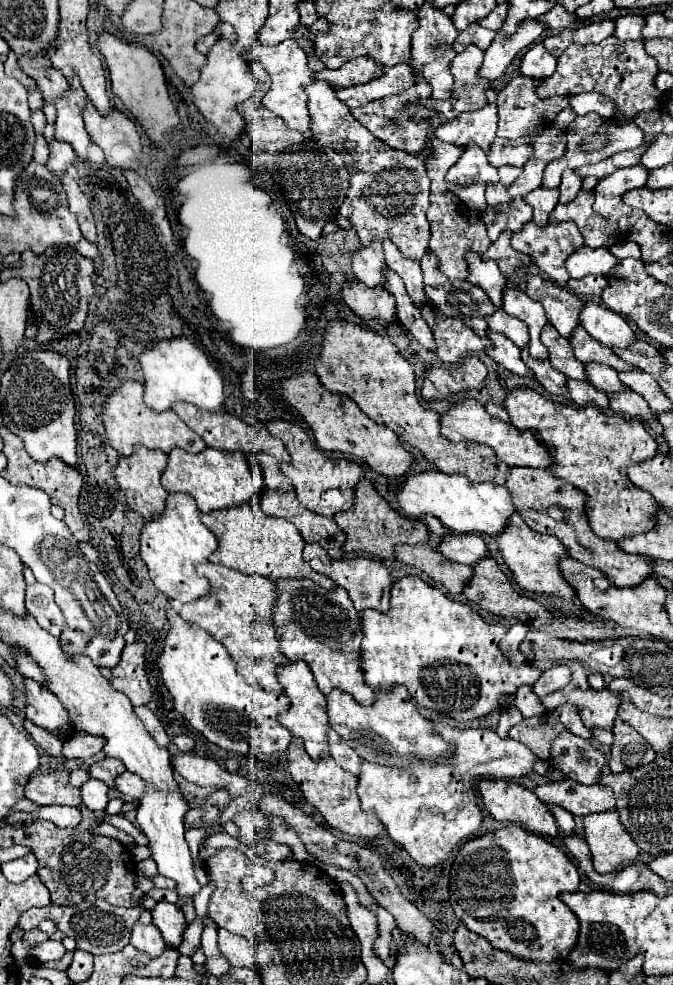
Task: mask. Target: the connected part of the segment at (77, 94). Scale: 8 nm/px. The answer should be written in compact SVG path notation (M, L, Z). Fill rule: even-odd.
M74 76L70 82L70 90L66 96L56 100L56 110L58 110L58 118L56 118L56 138L64 140L68 144L72 144L74 152L86 160L88 154L88 144L90 144L90 136L84 128L84 120L82 120L82 108L86 102L86 94L82 92L82 86L78 82L78 78Z

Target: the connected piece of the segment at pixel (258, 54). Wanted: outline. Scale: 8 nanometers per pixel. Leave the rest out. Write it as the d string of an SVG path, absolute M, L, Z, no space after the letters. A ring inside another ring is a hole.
M290 38L278 46L262 46L262 44L254 42L252 50L246 54L246 60L262 62L272 78L272 86L264 96L264 106L270 112L282 116L288 128L298 130L298 132L308 132L310 130L310 114L308 114L308 96L304 92L304 86L314 82L314 78L312 78L312 70L308 68L308 58L304 54L304 50L296 44L296 40Z

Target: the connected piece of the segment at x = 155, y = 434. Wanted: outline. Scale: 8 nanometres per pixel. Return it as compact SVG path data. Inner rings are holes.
M126 380L120 388L116 388L104 402L102 406L102 418L104 418L104 428L110 446L122 454L128 456L134 448L134 444L144 444L146 448L158 448L162 452L170 452L172 448L180 446L188 452L200 452L206 448L204 440L192 432L172 410L156 412L148 408L142 400L142 384L136 380Z

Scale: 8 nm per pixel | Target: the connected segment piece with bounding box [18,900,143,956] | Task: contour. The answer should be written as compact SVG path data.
M94 900L94 902L82 902L82 904L76 904L76 906L56 906L56 904L50 904L45 907L34 907L27 910L22 914L20 918L20 924L18 928L28 932L28 930L34 930L38 928L42 920L50 918L56 922L58 930L68 936L68 938L74 938L78 948L84 950L84 952L90 952L94 956L98 954L110 954L110 952L118 952L122 950L128 940L130 940L130 932L132 932L132 926L134 922L138 920L143 906L136 908L120 908L120 906L112 906L108 904L106 900Z

